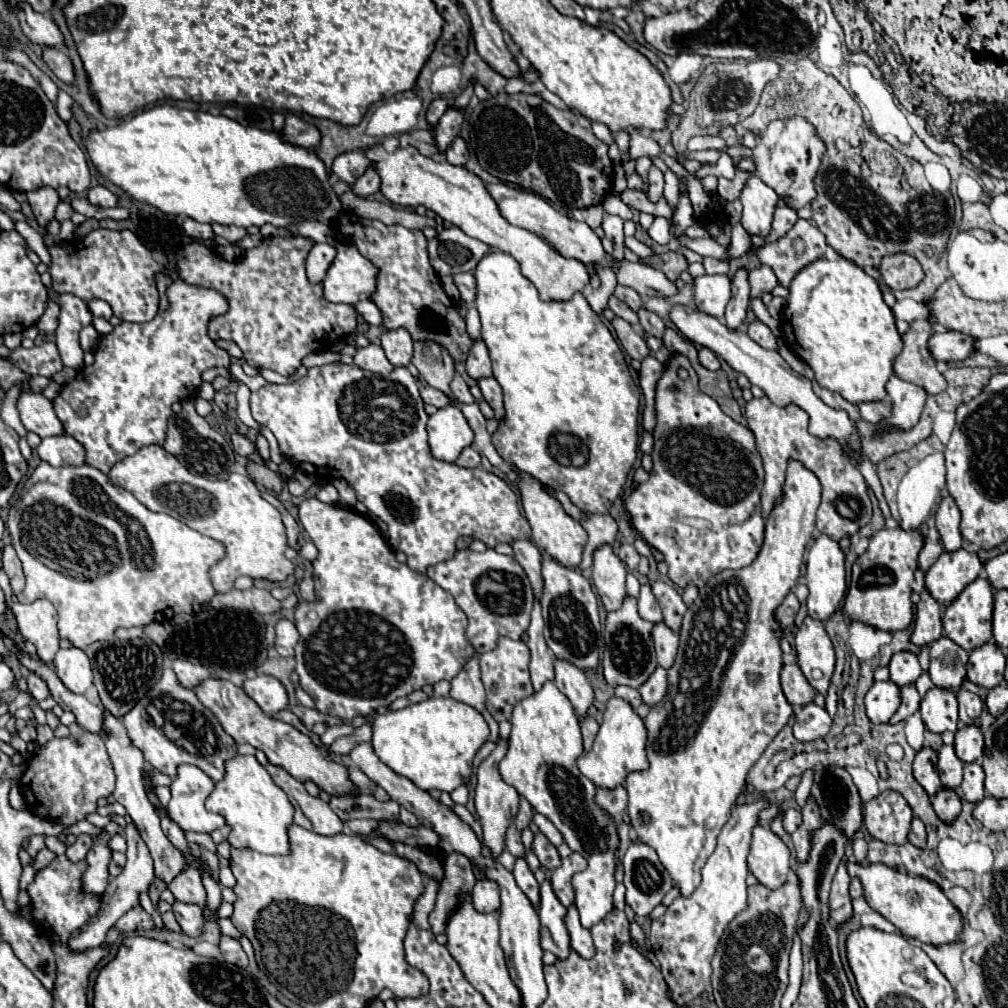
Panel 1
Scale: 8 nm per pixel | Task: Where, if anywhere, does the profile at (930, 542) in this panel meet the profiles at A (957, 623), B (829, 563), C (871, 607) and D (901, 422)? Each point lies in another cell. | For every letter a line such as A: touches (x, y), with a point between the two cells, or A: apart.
A: apart
B: apart
C: touches (920, 550)
D: apart

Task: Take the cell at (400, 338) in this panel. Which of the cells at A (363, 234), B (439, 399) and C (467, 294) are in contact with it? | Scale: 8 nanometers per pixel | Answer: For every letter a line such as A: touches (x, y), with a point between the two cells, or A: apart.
A: touches (404, 329)
B: apart
C: apart

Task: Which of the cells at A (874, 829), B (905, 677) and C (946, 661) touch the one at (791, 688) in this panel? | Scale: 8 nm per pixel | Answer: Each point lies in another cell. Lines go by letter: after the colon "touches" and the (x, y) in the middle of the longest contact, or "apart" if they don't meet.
A: apart
B: apart
C: apart

